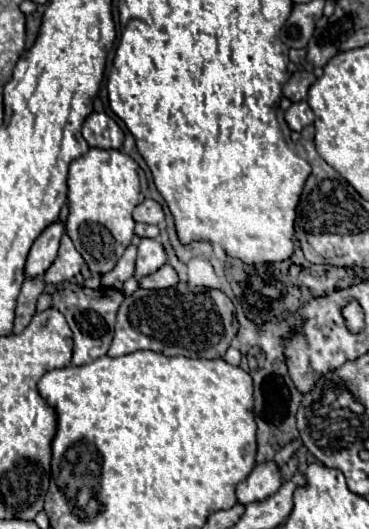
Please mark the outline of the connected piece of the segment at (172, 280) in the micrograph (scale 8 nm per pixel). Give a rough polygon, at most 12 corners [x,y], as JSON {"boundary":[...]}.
{"boundary":[[170,264],[138,280],[140,288],[168,288],[178,284]]}

